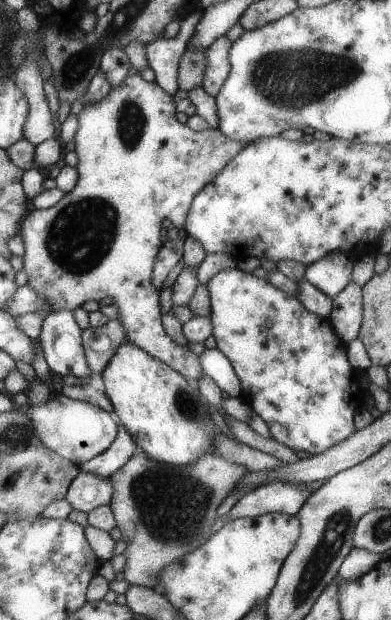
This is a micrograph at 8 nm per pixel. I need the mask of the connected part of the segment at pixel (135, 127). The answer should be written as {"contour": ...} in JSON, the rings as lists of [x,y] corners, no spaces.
{"contour":[[[134,74],[130,77],[125,76],[121,84],[116,88],[111,88],[111,91],[97,103],[90,106],[85,106],[83,103],[81,104],[83,107],[79,114],[77,114],[77,128],[72,137],[74,141],[74,152],[78,159],[75,167],[78,175],[75,187],[73,187],[70,192],[64,193],[63,197],[61,197],[54,206],[41,209],[28,209],[27,215],[23,217],[23,221],[20,223],[20,233],[18,237],[20,237],[24,243],[22,270],[28,277],[26,284],[46,298],[51,310],[64,309],[71,312],[75,308],[79,308],[86,301],[98,302],[101,301],[101,299],[105,299],[105,297],[111,297],[111,299],[114,299],[114,304],[118,309],[118,314],[115,318],[118,319],[120,326],[123,326],[124,329],[123,342],[134,343],[136,346],[143,348],[143,351],[149,352],[156,360],[161,360],[176,372],[179,372],[179,375],[182,375],[185,379],[194,379],[197,381],[198,377],[203,374],[198,355],[189,351],[187,345],[180,346],[176,344],[174,340],[171,340],[170,336],[165,337],[165,333],[163,333],[164,327],[161,327],[162,321],[159,321],[159,309],[161,309],[161,307],[159,307],[159,297],[157,297],[157,291],[155,291],[155,289],[151,287],[151,283],[149,283],[153,259],[155,259],[155,253],[157,253],[157,249],[159,249],[159,245],[161,245],[161,243],[159,243],[161,221],[163,221],[163,219],[169,219],[172,225],[182,232],[194,195],[197,194],[206,183],[215,179],[222,170],[222,167],[249,142],[245,142],[241,139],[232,140],[226,135],[223,135],[223,132],[219,131],[218,128],[194,132],[192,129],[189,129],[185,123],[179,123],[179,121],[175,119],[175,103],[173,103],[171,94],[163,91],[162,88],[159,87],[159,84],[143,80],[139,74]]]}

